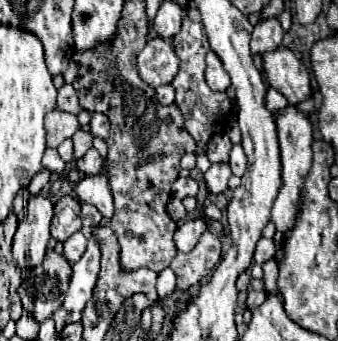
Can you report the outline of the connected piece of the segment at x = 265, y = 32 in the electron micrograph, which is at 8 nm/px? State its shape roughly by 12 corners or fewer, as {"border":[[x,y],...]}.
{"border":[[277,18],[257,24],[251,52],[263,56],[281,46]]}

